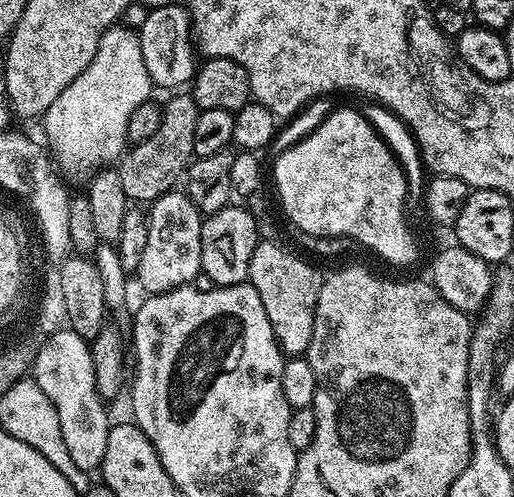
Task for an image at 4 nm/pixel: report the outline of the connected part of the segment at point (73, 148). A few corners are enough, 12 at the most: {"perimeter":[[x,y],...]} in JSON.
{"perimeter":[[122,24],[43,115],[56,165],[92,175],[150,101],[140,33]]}

